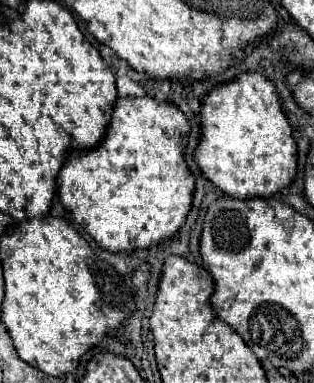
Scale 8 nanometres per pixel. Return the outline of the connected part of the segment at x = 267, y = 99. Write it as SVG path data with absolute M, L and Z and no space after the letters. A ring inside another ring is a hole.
M241 73L229 83L217 85L201 105L201 137L193 159L201 173L231 197L273 197L287 187L297 171L297 145L287 117L281 111L275 85L261 73Z

